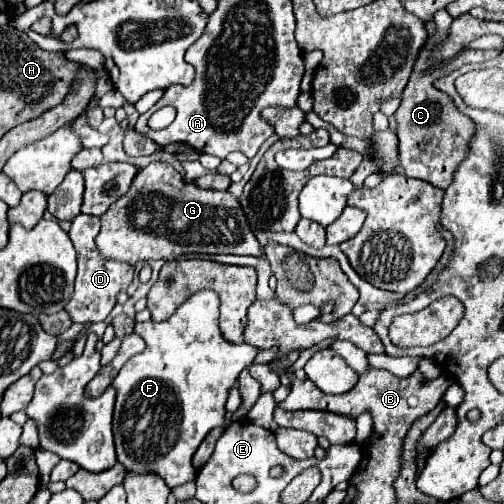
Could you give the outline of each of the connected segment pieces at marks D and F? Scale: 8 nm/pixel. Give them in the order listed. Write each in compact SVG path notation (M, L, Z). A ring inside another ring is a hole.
M80 213L70 227L70 239L78 251L78 275L76 275L76 289L64 311L70 315L72 323L96 323L104 321L112 307L116 305L116 295L120 291L126 291L132 277L134 277L134 267L128 263L104 259L102 253L96 249L96 235L100 231L100 219L94 215L84 215Z
M202 289L188 297L188 301L184 301L170 319L160 323L136 323L134 333L146 341L146 349L140 355L134 355L114 379L114 387L118 391L114 407L114 445L116 459L124 465L126 473L156 473L166 481L170 489L184 485L196 477L192 455L202 439L214 427L228 425L224 419L224 403L230 389L236 385L240 371L254 361L258 349L246 343L234 345L222 337L218 329L218 307L218 293L212 289Z

